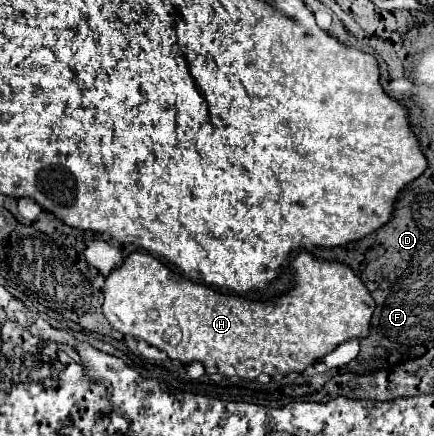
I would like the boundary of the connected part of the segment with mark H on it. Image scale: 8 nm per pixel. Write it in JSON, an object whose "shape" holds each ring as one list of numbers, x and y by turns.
{"shape":[[301,251,291,259,289,269,293,271,295,285,285,291,285,295,263,301,247,299,241,295,219,295,217,291,189,279,175,281,171,271,153,255,131,253,105,277,103,313,117,331,135,339,143,339,181,363,201,361,207,373,257,379,257,375,261,373,285,375,291,371,303,371,307,365,333,351,339,343,351,337,365,337,369,333,369,321,375,309,375,301,371,299,361,279,345,263,317,261,309,251]]}

